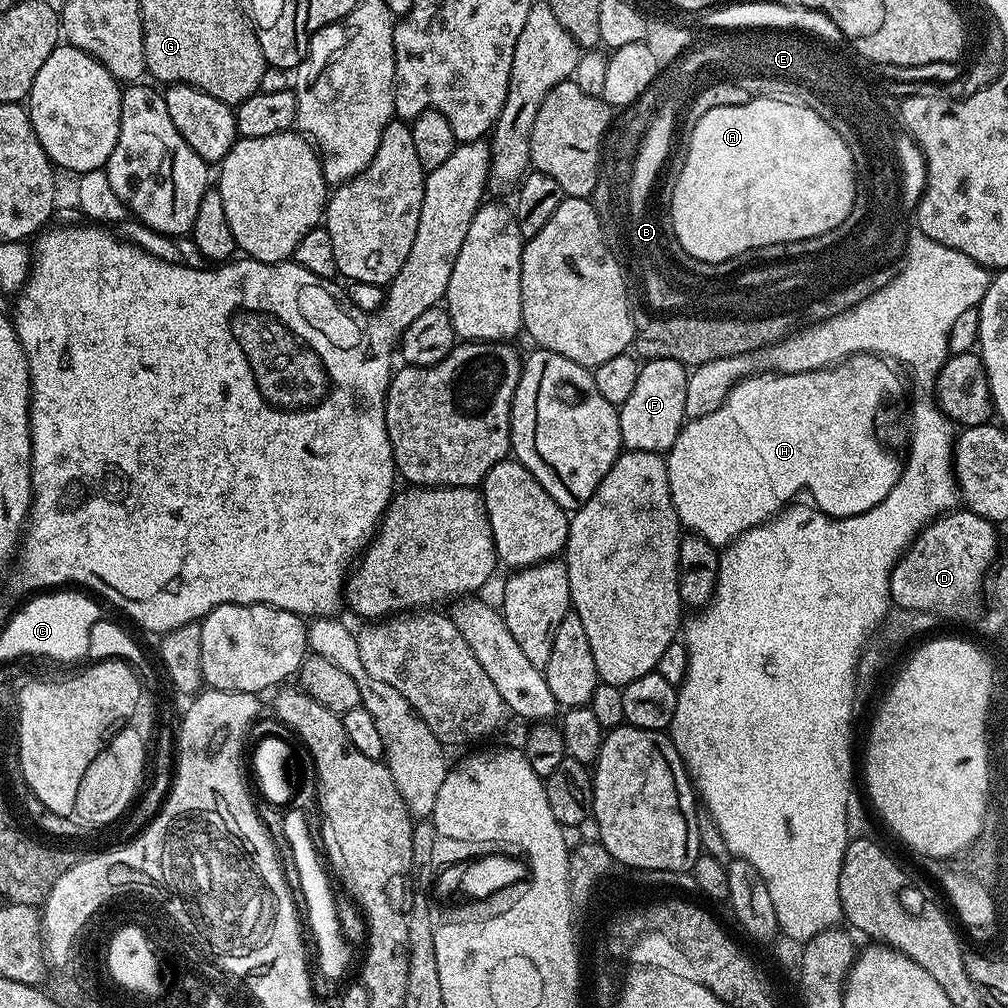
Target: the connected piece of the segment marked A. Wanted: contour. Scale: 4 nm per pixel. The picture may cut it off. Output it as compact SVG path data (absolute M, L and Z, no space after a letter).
M748 98L742 106L721 106L697 120L673 190L673 232L687 254L708 263L732 260L753 248L814 238L850 214L854 179L846 142L814 110L781 99Z

